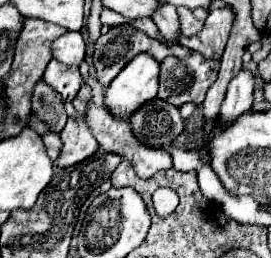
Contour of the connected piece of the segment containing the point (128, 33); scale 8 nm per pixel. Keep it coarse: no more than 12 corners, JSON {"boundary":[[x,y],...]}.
{"boundary":[[131,25],[111,27],[93,47],[93,67],[103,85],[137,53],[157,61],[193,51],[165,47]]}

